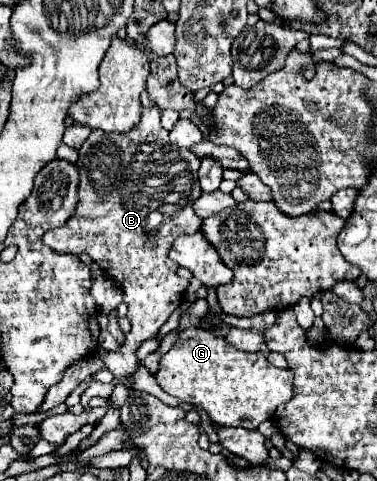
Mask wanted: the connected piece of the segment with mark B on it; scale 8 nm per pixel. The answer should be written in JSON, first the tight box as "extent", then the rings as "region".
{"extent":[43,107,201,379],"region":[[[157,107],[143,109],[137,127],[127,133],[105,133],[101,129],[95,129],[81,145],[79,161],[75,163],[81,175],[79,205],[75,209],[75,215],[63,227],[49,231],[43,239],[43,243],[53,247],[57,253],[91,255],[91,259],[105,271],[105,275],[109,275],[123,289],[123,301],[129,307],[127,315],[131,321],[131,333],[127,335],[123,349],[115,353],[99,353],[107,369],[113,373],[113,379],[129,377],[133,371],[137,371],[139,359],[135,353],[139,345],[157,335],[169,315],[179,307],[181,297],[189,287],[189,281],[177,275],[179,267],[167,257],[167,249],[171,249],[171,243],[179,235],[193,235],[201,227],[201,219],[193,213],[193,203],[201,195],[201,187],[197,181],[199,163],[201,161],[189,149],[171,145],[169,133],[161,127],[161,113]]]}

